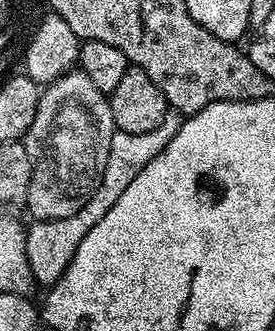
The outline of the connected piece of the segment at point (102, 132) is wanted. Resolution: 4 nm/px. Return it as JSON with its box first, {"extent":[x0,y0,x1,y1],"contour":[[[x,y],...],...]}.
{"extent":[24,69,116,219],"contour":[[[81,69],[68,71],[56,81],[45,84],[41,93],[32,129],[28,129],[24,140],[32,161],[32,181],[24,207],[31,211],[34,219],[72,217],[72,213],[76,213],[76,209],[80,209],[80,205],[84,205],[84,201],[96,193],[104,177],[104,165],[108,165],[108,145],[112,145],[116,130],[110,100],[107,92],[96,89],[96,85],[92,85],[91,79]]]}

